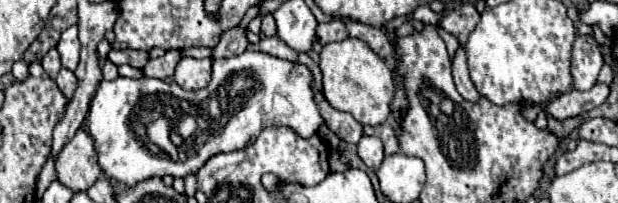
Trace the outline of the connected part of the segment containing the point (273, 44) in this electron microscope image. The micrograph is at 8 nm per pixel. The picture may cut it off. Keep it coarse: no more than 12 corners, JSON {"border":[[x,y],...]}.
{"border":[[279,37],[261,39],[249,45],[251,51],[263,51],[273,57],[297,63],[295,49]]}

